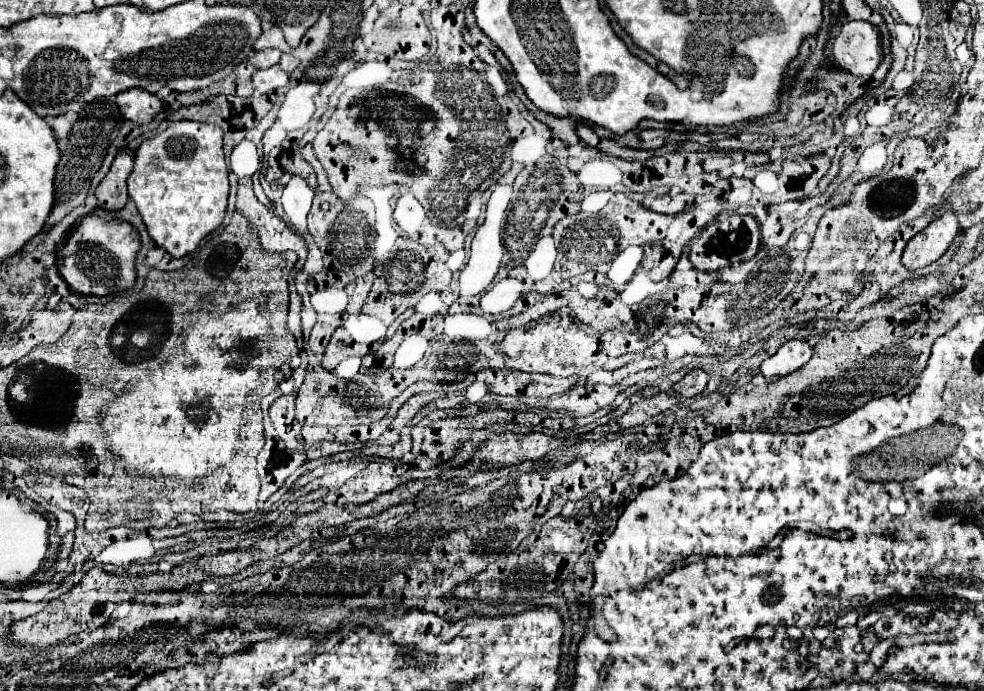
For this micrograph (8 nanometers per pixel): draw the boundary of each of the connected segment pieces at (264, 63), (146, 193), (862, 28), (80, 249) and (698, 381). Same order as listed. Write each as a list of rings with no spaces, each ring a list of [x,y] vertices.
[[[264,50],[264,52],[254,52],[250,56],[250,62],[258,68],[270,68],[280,62],[280,56],[282,56],[280,50]]]
[[[172,122],[162,134],[144,140],[134,156],[134,170],[128,178],[128,196],[134,200],[150,238],[174,258],[194,252],[204,236],[214,232],[226,214],[228,206],[228,168],[222,152],[222,130],[202,122]]]
[[[862,20],[844,22],[834,38],[832,54],[842,70],[856,76],[870,76],[882,60],[878,28]]]
[[[96,214],[86,216],[60,250],[60,274],[78,294],[110,296],[128,290],[136,282],[136,254],[140,250],[138,230],[122,220],[102,220]]]
[[[700,368],[688,372],[684,378],[682,378],[682,398],[694,398],[698,394],[704,392],[708,384],[708,374]]]

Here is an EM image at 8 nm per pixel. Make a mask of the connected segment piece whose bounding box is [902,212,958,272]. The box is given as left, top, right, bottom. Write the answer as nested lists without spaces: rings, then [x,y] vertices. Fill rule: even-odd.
[[[944,212],[938,220],[934,220],[928,228],[924,228],[920,234],[916,234],[904,254],[902,254],[902,264],[906,270],[916,270],[924,268],[932,262],[936,262],[952,244],[958,232],[958,216],[954,212]]]

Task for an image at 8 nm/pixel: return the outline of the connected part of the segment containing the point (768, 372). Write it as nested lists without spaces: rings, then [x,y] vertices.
[[[788,340],[778,348],[774,356],[762,362],[760,372],[766,382],[776,382],[794,370],[802,368],[812,358],[812,348],[804,340]]]

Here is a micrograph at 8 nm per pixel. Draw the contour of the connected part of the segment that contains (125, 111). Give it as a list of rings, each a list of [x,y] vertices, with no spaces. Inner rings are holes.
[[[126,90],[116,96],[116,104],[122,116],[134,126],[152,122],[154,116],[162,110],[162,102],[146,90]]]

